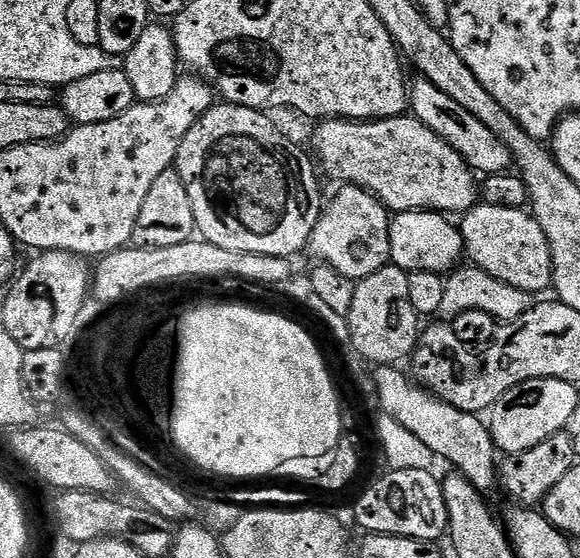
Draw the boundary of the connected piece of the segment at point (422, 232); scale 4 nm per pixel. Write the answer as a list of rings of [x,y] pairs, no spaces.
[[[409,210],[390,219],[390,260],[407,272],[445,275],[463,261],[462,232],[447,215],[437,210]]]

